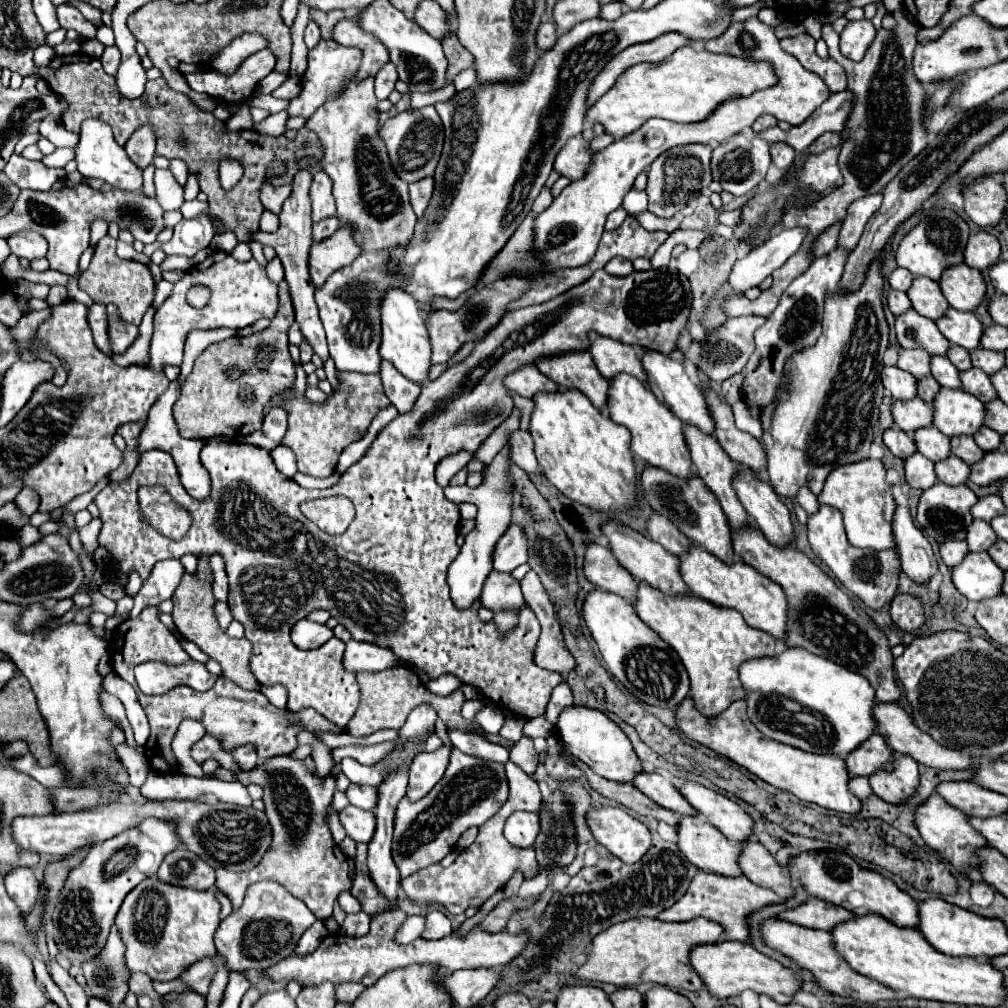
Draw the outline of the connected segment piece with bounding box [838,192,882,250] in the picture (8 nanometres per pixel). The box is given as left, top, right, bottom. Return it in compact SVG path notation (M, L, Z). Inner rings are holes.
M882 192L864 196L864 198L852 202L852 206L848 206L848 216L842 224L838 244L852 250L858 244L858 238L860 238L868 218L880 208L880 204L882 204Z

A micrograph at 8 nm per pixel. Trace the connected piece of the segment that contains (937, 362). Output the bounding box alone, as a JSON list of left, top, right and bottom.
[932,356,962,388]

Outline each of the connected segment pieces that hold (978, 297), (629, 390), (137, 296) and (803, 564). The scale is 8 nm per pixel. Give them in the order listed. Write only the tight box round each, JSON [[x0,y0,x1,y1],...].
[[940,264,986,312],[606,374,692,478],[78,236,156,324],[732,522,900,702]]

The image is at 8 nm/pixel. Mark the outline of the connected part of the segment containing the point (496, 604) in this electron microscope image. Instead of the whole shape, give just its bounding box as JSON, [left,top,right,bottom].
[480,572,526,612]

